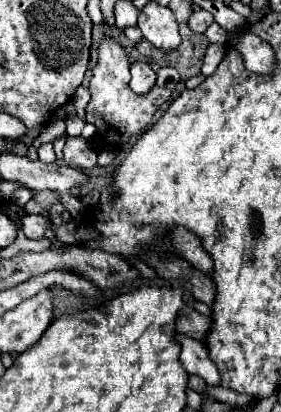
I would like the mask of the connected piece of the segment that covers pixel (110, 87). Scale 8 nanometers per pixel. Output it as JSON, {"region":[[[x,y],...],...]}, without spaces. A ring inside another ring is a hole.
{"region":[[[111,38],[103,40],[99,46],[99,62],[93,68],[93,78],[89,84],[91,102],[87,106],[85,120],[97,126],[97,138],[103,140],[105,144],[119,146],[119,144],[125,144],[131,136],[141,134],[153,122],[155,112],[171,100],[171,90],[159,88],[159,86],[153,86],[153,90],[149,90],[147,94],[135,94],[129,88],[129,80],[131,80],[129,60],[125,50],[117,46],[117,42],[113,42]]]}

